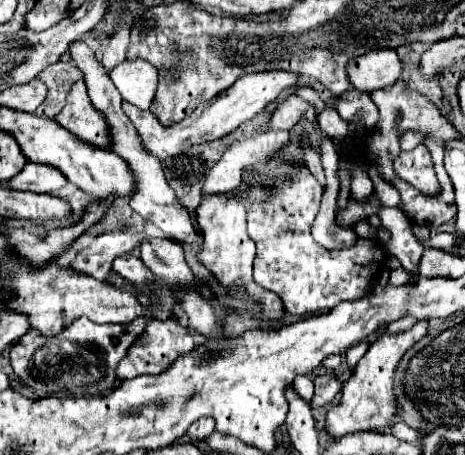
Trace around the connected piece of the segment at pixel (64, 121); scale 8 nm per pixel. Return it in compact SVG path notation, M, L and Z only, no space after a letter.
M78 80L76 86L70 88L68 102L54 120L82 142L92 142L92 146L104 146L104 150L110 150L108 122L104 122L104 114L98 114L92 106L84 80Z

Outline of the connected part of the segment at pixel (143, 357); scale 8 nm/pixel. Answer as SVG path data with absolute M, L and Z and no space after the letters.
M172 318L166 322L152 320L144 328L144 334L140 334L140 338L136 338L136 342L132 342L132 346L128 348L128 354L120 360L120 366L116 368L116 376L118 378L136 378L142 374L160 374L172 360L176 360L182 354L192 352L192 348L194 348L192 336L176 320L172 320Z

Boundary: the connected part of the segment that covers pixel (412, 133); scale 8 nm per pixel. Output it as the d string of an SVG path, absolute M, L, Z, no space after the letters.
M408 130L408 132L400 134L400 150L402 152L414 150L414 146L418 146L420 142L424 142L424 134L416 134L416 130Z

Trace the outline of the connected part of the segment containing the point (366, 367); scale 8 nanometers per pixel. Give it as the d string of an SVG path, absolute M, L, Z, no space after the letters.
M418 322L412 330L400 334L382 334L376 342L370 344L368 352L362 356L358 366L354 368L352 376L342 388L340 402L328 410L328 418L324 430L336 438L348 432L390 432L394 418L398 416L398 404L394 396L394 376L402 356L422 338L426 336L426 322Z

